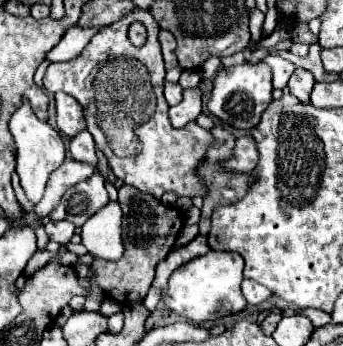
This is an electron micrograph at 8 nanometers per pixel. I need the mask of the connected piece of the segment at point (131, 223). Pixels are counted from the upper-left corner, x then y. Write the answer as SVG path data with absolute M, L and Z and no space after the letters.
M122 186L118 190L118 204L122 206L124 220L122 220L122 236L124 236L124 256L116 262L108 262L102 258L96 258L92 268L94 268L94 278L92 282L101 287L104 293L118 300L118 302L140 302L144 300L152 280L154 280L154 270L160 260L164 260L170 250L176 244L176 236L184 226L182 214L174 208L166 208L162 202L148 194L140 194L140 190L132 186Z

